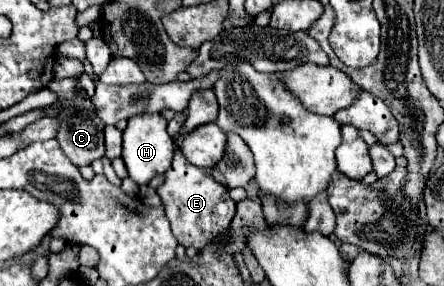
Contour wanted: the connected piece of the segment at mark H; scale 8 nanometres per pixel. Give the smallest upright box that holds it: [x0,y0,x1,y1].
[122,115,174,185]

